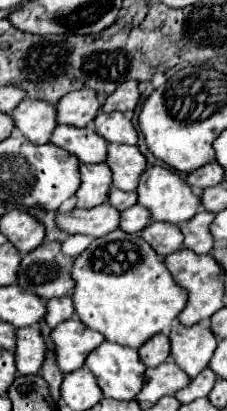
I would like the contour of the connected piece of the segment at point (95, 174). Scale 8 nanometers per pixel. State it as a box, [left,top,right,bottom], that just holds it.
[76,163,112,209]

